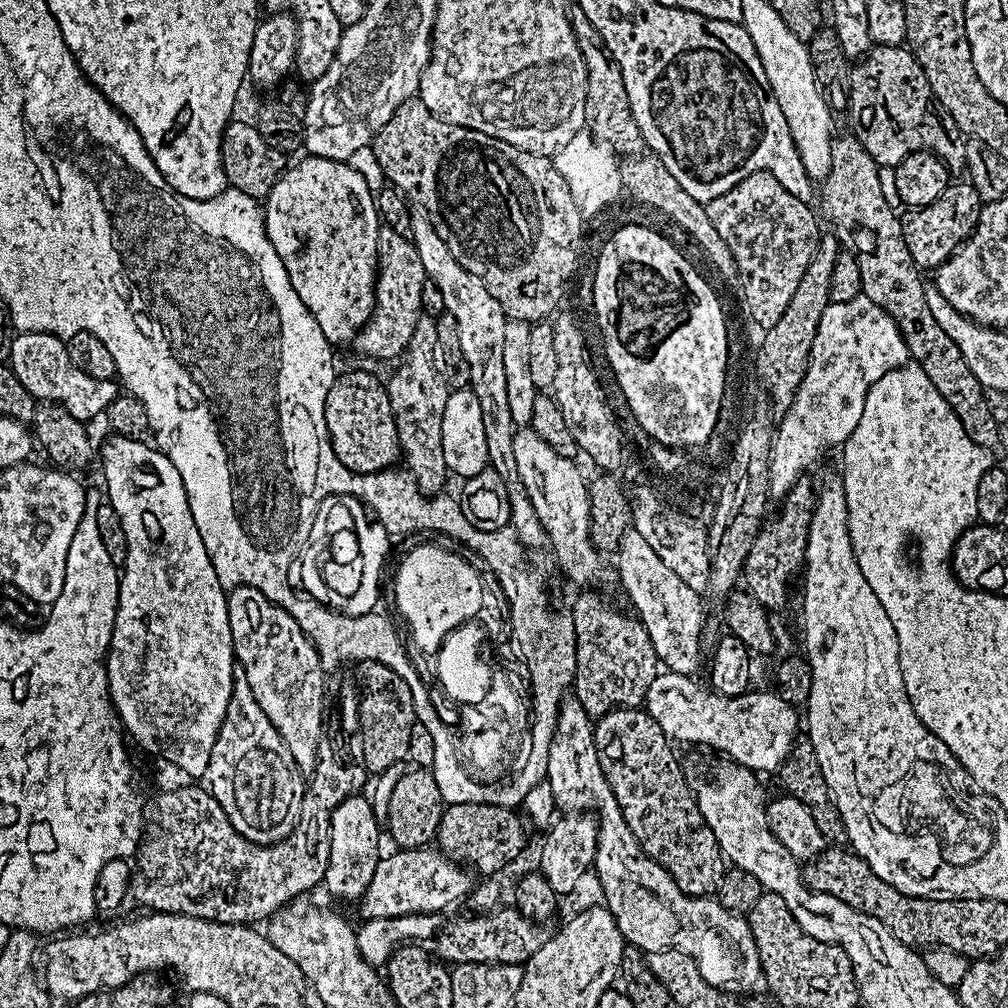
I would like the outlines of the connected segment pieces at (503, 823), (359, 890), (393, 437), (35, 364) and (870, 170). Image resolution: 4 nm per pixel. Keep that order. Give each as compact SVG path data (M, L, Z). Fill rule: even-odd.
M449 804L442 814L435 843L448 859L461 866L481 872L481 877L500 874L511 860L520 856L524 848L523 819L511 807L492 804Z
M364 794L345 798L333 811L330 822L329 868L325 872L323 887L340 900L359 901L374 878L376 863L382 859L380 852L382 824L376 820L369 797Z
M341 371L330 386L330 394L326 394L324 417L328 437L332 443L332 453L338 458L338 462L342 462L342 466L346 466L351 472L383 472L391 469L395 460L401 459L398 426L394 422L394 410L390 406L388 390L383 379L379 380L368 372Z
M52 332L19 333L12 341L10 367L18 382L22 382L37 401L60 404L74 414L74 418L85 422L92 422L95 416L103 417L118 395L116 380L95 380L90 374L82 374L82 370L70 362L67 343Z
M848 134L841 140L840 137L833 139L830 174L826 174L826 178L822 181L824 216L832 223L831 231L840 241L841 249L849 252L858 262L858 274L862 278L860 290L863 296L870 298L870 302L874 302L874 306L882 306L882 310L886 310L886 314L890 314L890 318L894 318L894 322L906 342L906 350L911 363L922 366L926 378L930 378L930 382L936 387L938 394L942 394L942 398L946 398L946 406L950 406L950 410L954 410L958 422L962 422L962 430L966 430L966 434L970 434L970 442L989 450L995 450L1000 444L1000 424L996 421L991 406L988 405L989 393L982 386L982 382L978 382L978 378L974 378L970 366L966 366L966 358L962 358L962 350L958 350L957 344L948 337L946 330L942 330L938 326L937 319L934 318L934 313L926 302L926 280L920 277L923 276L921 268L916 265L914 258L910 258L910 250L906 250L906 242L902 234L902 220L899 215L896 217L896 212L892 209L893 201L890 196L890 201L888 201L888 196L884 193L886 180L885 177L884 180L880 177L880 172L882 172L881 165L876 163L876 159L868 153L855 135Z

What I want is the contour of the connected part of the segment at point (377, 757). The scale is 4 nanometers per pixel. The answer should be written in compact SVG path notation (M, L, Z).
M361 660L355 665L356 680L360 683L360 748L362 765L368 774L377 774L389 769L396 762L408 760L410 730L417 723L412 705L410 686L377 660Z

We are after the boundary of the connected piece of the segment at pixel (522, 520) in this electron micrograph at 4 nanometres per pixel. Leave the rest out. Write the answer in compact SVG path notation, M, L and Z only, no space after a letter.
M416 210L412 213L412 244L422 258L424 275L442 290L445 309L454 314L458 322L458 340L466 364L470 366L470 386L478 394L478 403L482 410L482 427L486 430L486 450L488 462L494 471L505 481L512 519L510 528L515 539L532 548L544 548L546 537L544 527L518 478L518 462L514 462L514 438L518 425L510 418L510 402L506 399L506 369L502 366L502 338L506 331L506 317L502 306L486 290L486 286L477 276L470 274L450 254L446 242L438 238L438 230L430 222L427 212Z

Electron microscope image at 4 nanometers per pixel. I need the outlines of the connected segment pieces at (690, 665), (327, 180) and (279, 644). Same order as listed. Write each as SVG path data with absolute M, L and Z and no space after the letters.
M633 530L625 532L620 540L620 582L628 600L633 604L635 615L648 632L656 651L657 661L667 671L695 677L700 668L702 630L706 613L700 605L702 596L686 586L681 578L650 550L641 534Z
M305 155L304 160L300 160L296 165L289 167L278 179L276 184L267 194L262 204L264 213L264 229L270 238L270 242L274 246L274 250L278 250L278 258L282 258L282 262L286 266L286 274L290 274L290 286L294 286L294 290L298 294L298 298L302 298L302 302L306 306L306 310L316 319L318 326L322 330L322 334L333 346L339 344L348 344L360 332L360 327L364 323L371 321L374 316L376 307L376 277L378 275L378 238L382 221L380 213L376 210L376 196L374 192L368 189L368 180L356 168L351 168L351 163L342 160L327 160L321 156Z
M234 588L227 593L227 597L230 634L232 635L232 652L236 655L236 662L239 671L242 673L242 679L248 683L250 690L254 690L254 698L258 698L258 706L262 706L266 718L270 718L270 722L274 722L274 730L278 730L278 734L282 738L290 758L294 758L296 767L300 769L301 773L311 774L315 770L316 755L318 754L319 731L322 727L322 694L326 689L326 683L324 683L326 669L320 665L320 655L316 653L316 648L311 640L308 639L307 631L302 626L298 626L298 622L294 622L294 618L285 608L281 608L280 605L272 600L268 600L266 594L262 594L258 589Z

